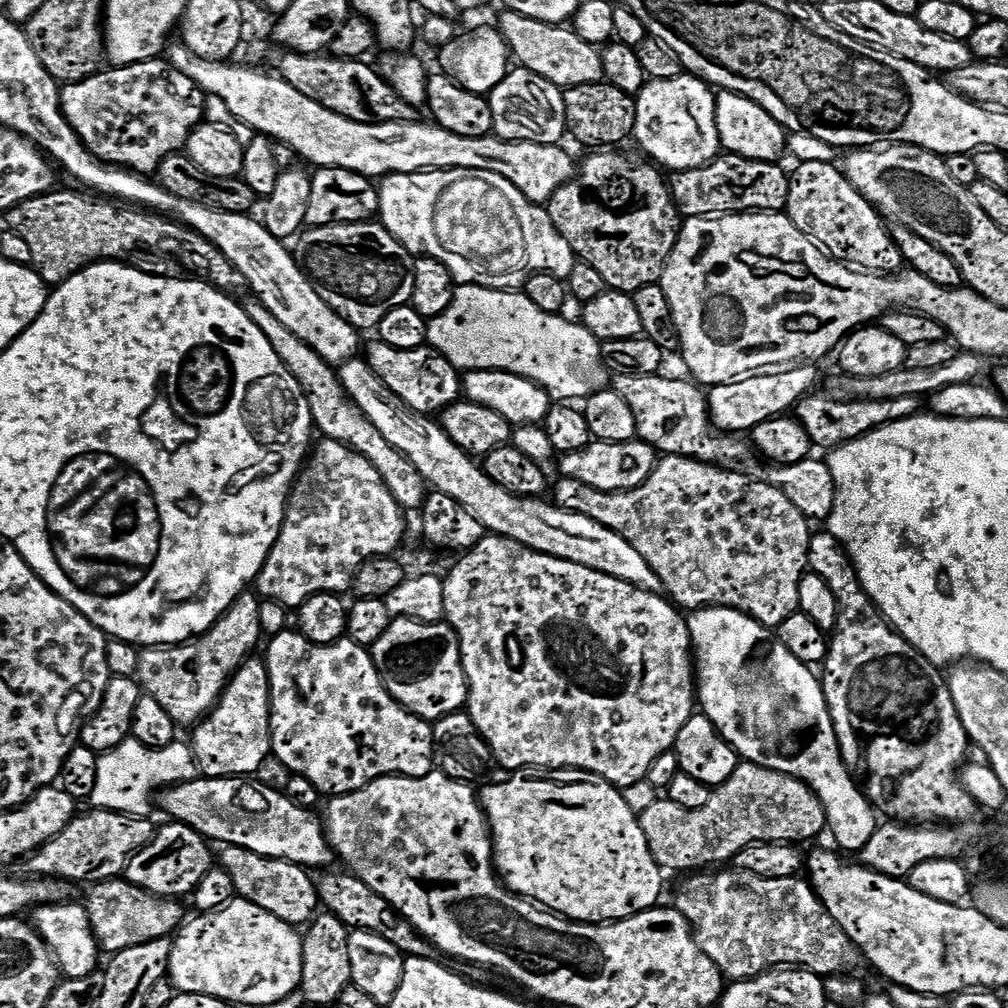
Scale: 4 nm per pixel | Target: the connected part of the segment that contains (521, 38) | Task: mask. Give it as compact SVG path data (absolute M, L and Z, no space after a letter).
M511 10L505 13L498 21L498 27L503 32L504 41L519 67L546 78L546 82L554 82L554 86L562 90L587 86L590 83L605 83L601 49L597 45L586 42L586 39L580 37L571 27L538 22L534 18L526 18L526 14Z

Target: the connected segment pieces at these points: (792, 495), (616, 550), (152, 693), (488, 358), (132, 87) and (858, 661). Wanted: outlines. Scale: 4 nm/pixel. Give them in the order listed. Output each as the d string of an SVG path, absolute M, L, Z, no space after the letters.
M665 374L655 376L616 376L614 390L626 398L630 410L634 410L636 435L655 448L664 456L685 456L703 464L715 464L717 468L725 468L748 476L751 480L766 482L770 486L780 488L794 506L809 521L827 521L834 510L836 501L836 483L834 474L830 474L830 466L823 459L809 458L793 464L770 464L758 457L751 439L740 434L721 432L712 423L708 415L708 397L705 389L691 379L671 380Z
M367 359L347 360L345 364L339 365L338 373L345 394L357 404L358 409L386 438L386 441L390 442L395 450L400 451L414 464L427 487L446 494L450 498L454 498L454 502L466 506L466 510L470 510L470 514L474 514L474 518L478 518L478 522L482 522L484 528L491 535L505 536L535 552L541 552L554 558L562 558L566 562L574 562L578 566L586 566L590 570L598 570L602 574L610 574L610 578L630 582L647 592L663 593L665 591L662 578L658 578L658 574L654 574L654 570L650 570L650 562L646 562L646 558L642 558L642 554L638 554L638 550L634 550L634 546L630 546L630 542L626 542L626 538L622 538L622 534L594 522L594 518L586 518L586 514L571 512L552 502L547 504L547 499L525 498L510 494L510 490L502 490L502 486L498 486L498 482L491 480L473 457L460 449L444 433L443 428L431 415L410 410L410 406L406 406L406 402L402 402L402 398L398 398L398 394L394 394L390 390L390 386L386 386L386 382L382 382L382 378L378 378L378 374L374 374L374 370L370 370Z
M245 590L240 597L214 622L210 631L184 644L167 648L146 648L140 653L136 676L143 695L155 698L166 714L178 726L195 726L216 707L228 681L253 655L262 639L262 621L259 613L261 597L255 591Z
M476 284L459 285L447 310L429 321L428 341L431 347L442 353L458 370L500 369L530 378L541 388L547 389L548 396L554 402L574 402L576 398L584 400L599 391L605 385L605 373L601 341L582 324L576 325L564 318L559 313L540 310L523 292L478 287Z
M164 58L138 62L137 64L126 66L125 68L112 66L107 70L95 72L90 78L86 78L82 82L78 82L77 84L66 84L60 89L61 110L64 112L65 118L68 119L70 126L73 127L75 134L80 141L85 144L86 150L88 150L90 154L96 156L97 159L104 164L115 164L120 168L127 168L131 172L141 174L159 173L160 163L163 162L167 156L183 153L185 149L187 149L190 134L205 119L204 100L206 101L206 94L203 90L201 90L201 88L199 88L199 86L190 78L186 78L186 74L182 74L175 63L167 64L167 62L164 61Z
M826 530L817 531L810 542L808 567L811 575L822 577L826 586L830 586L830 590L834 590L834 598L838 602L838 622L836 623L836 631L831 633L828 656L824 659L822 665L822 672L825 672L823 672L822 683L832 721L836 724L836 737L840 743L840 753L844 759L844 765L861 785L866 786L868 799L883 815L884 812L888 815L885 817L889 821L921 826L936 826L941 822L948 826L955 826L961 822L971 821L973 819L972 811L977 811L978 805L964 788L964 785L961 784L961 769L958 767L965 763L964 755L967 754L968 748L970 749L970 741L962 724L958 706L954 704L954 698L950 694L950 686L945 673L928 660L921 658L919 650L915 649L906 638L900 636L891 624L881 616L879 609L876 608L871 598L864 591L864 586L859 580L856 568L846 549L838 542L838 538L834 538Z

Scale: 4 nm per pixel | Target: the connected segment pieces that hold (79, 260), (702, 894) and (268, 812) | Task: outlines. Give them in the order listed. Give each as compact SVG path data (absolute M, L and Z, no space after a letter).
M60 191L30 198L6 213L7 231L18 234L18 238L28 243L32 264L45 284L55 286L66 282L92 264L124 262L135 252L149 252L152 256L169 256L188 271L185 273L194 274L195 279L213 284L222 292L236 294L240 287L245 287L241 271L214 246L214 242L207 241L180 220L92 194L83 196L80 192Z
M720 870L717 876L696 874L684 884L677 894L674 907L692 925L700 948L718 966L729 981L749 980L777 966L795 966L812 972L815 976L827 978L848 974L856 963L861 963L860 949L852 943L845 932L840 931L838 922L830 918L826 906L816 897L811 883L799 875L790 878L762 878L749 872Z
M197 778L194 780L187 780L184 784L174 784L170 788L163 789L158 796L158 804L164 807L164 812L177 824L185 824L190 826L198 834L202 834L204 839L209 842L215 842L217 840L217 845L227 846L233 844L234 846L242 846L246 850L250 850L254 854L262 854L263 856L269 856L275 860L285 860L291 864L298 864L302 868L307 868L309 870L315 870L315 868L320 868L319 870L327 869L330 863L335 863L336 855L332 850L332 845L328 842L328 834L325 825L312 812L307 812L300 804L295 804L288 796L283 796L280 792L275 792L272 788L267 788L264 784L251 784L253 781L248 778Z

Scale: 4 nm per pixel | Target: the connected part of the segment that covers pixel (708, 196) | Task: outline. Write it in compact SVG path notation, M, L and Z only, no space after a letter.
M721 154L711 160L705 168L691 168L685 172L672 172L670 187L672 197L676 203L677 213L681 217L693 216L730 216L738 212L784 212L788 207L788 195L790 194L790 179L787 171L780 169L781 165L766 160L747 160L741 156Z

